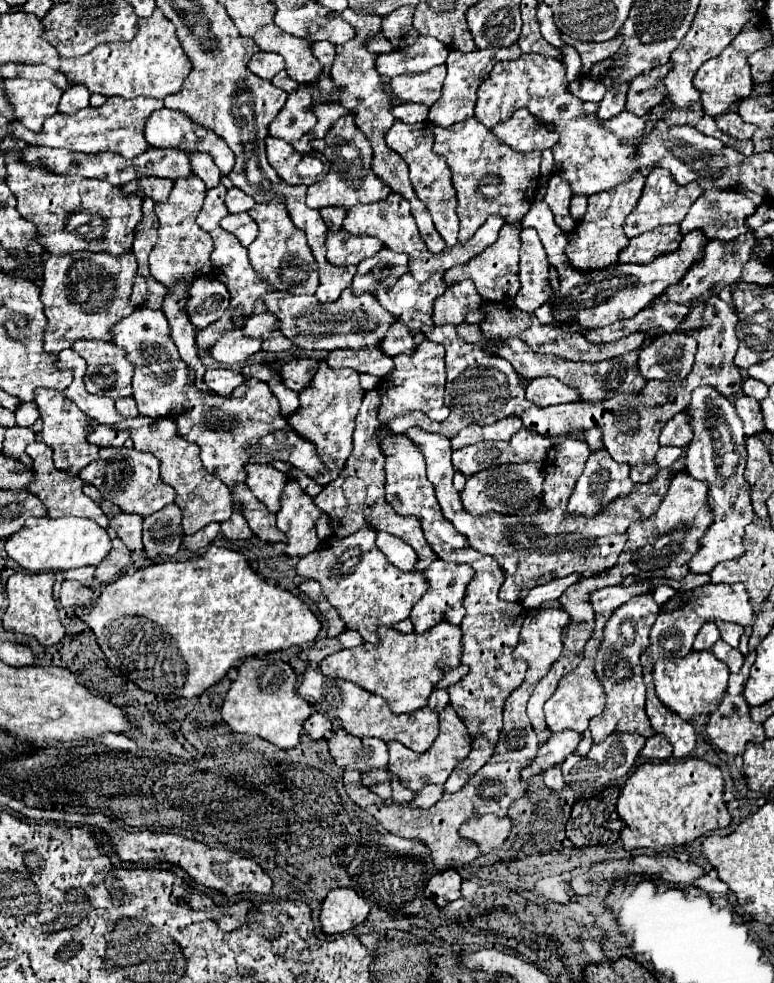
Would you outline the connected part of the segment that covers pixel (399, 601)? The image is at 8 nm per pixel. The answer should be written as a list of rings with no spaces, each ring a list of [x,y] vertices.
[[[365,527],[345,539],[327,537],[313,555],[305,555],[297,563],[297,573],[315,579],[327,601],[339,611],[345,627],[357,631],[367,643],[379,641],[375,635],[377,627],[391,627],[409,617],[413,605],[427,591],[425,575],[419,571],[405,573],[393,567],[375,545],[375,535],[377,531]]]

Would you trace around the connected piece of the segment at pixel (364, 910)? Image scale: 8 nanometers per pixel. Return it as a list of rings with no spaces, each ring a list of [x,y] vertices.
[[[333,889],[321,905],[321,931],[327,935],[345,933],[361,925],[369,915],[369,905],[353,889]]]

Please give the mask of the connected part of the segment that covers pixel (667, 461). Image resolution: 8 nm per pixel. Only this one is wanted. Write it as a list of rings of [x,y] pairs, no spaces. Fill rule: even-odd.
[[[659,447],[659,451],[657,451],[657,465],[661,469],[669,469],[669,467],[673,467],[677,463],[681,453],[683,453],[683,449],[679,449],[679,447]]]

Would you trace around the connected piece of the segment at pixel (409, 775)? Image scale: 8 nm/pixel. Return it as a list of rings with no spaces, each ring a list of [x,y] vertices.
[[[447,705],[439,714],[440,732],[439,737],[435,739],[435,743],[431,745],[431,749],[427,749],[425,753],[413,753],[407,747],[403,747],[397,741],[389,741],[389,771],[393,775],[399,777],[401,785],[411,789],[411,791],[419,791],[421,787],[429,785],[429,783],[445,783],[447,777],[451,775],[451,771],[469,755],[471,751],[471,735],[465,727],[465,723],[459,719],[459,715],[455,713],[455,709],[451,705]]]

